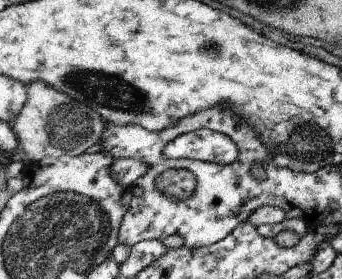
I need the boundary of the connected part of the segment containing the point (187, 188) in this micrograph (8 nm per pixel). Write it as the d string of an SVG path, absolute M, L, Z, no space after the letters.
M167 168L155 178L153 184L171 202L183 202L197 196L197 180L185 168Z

